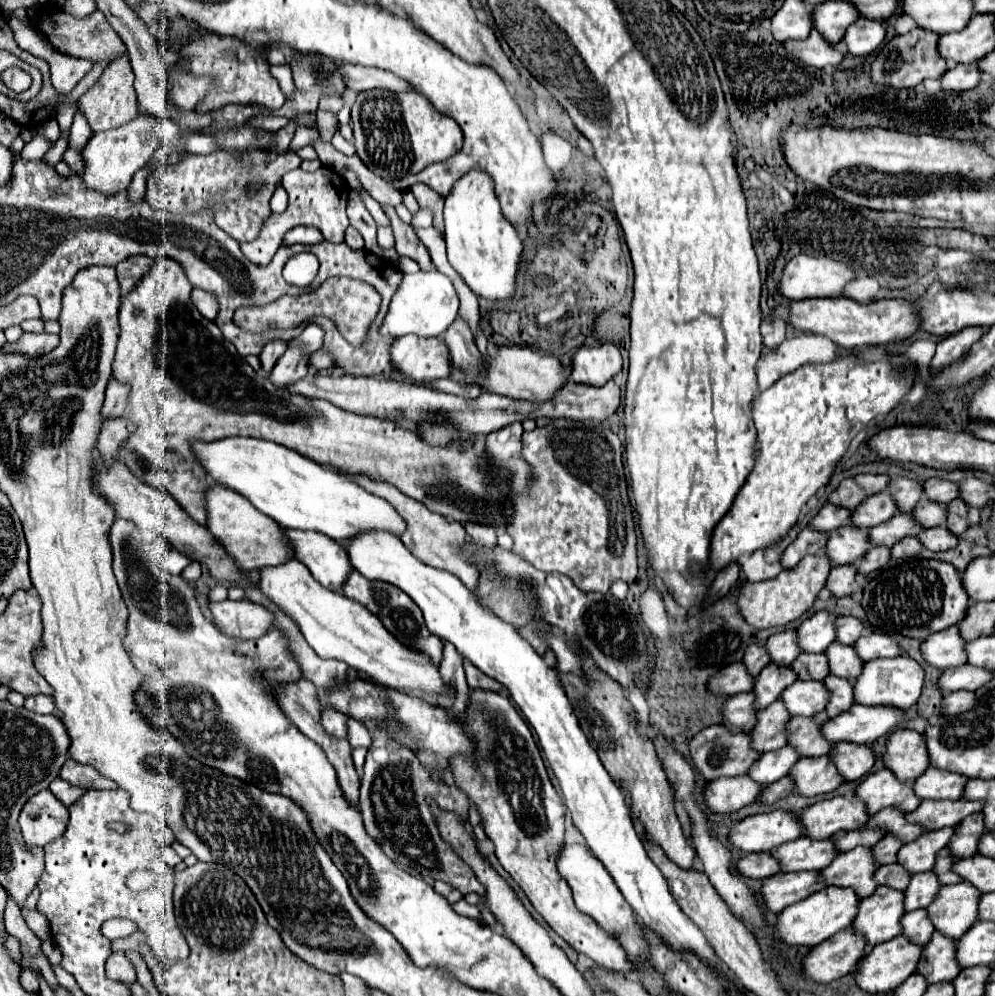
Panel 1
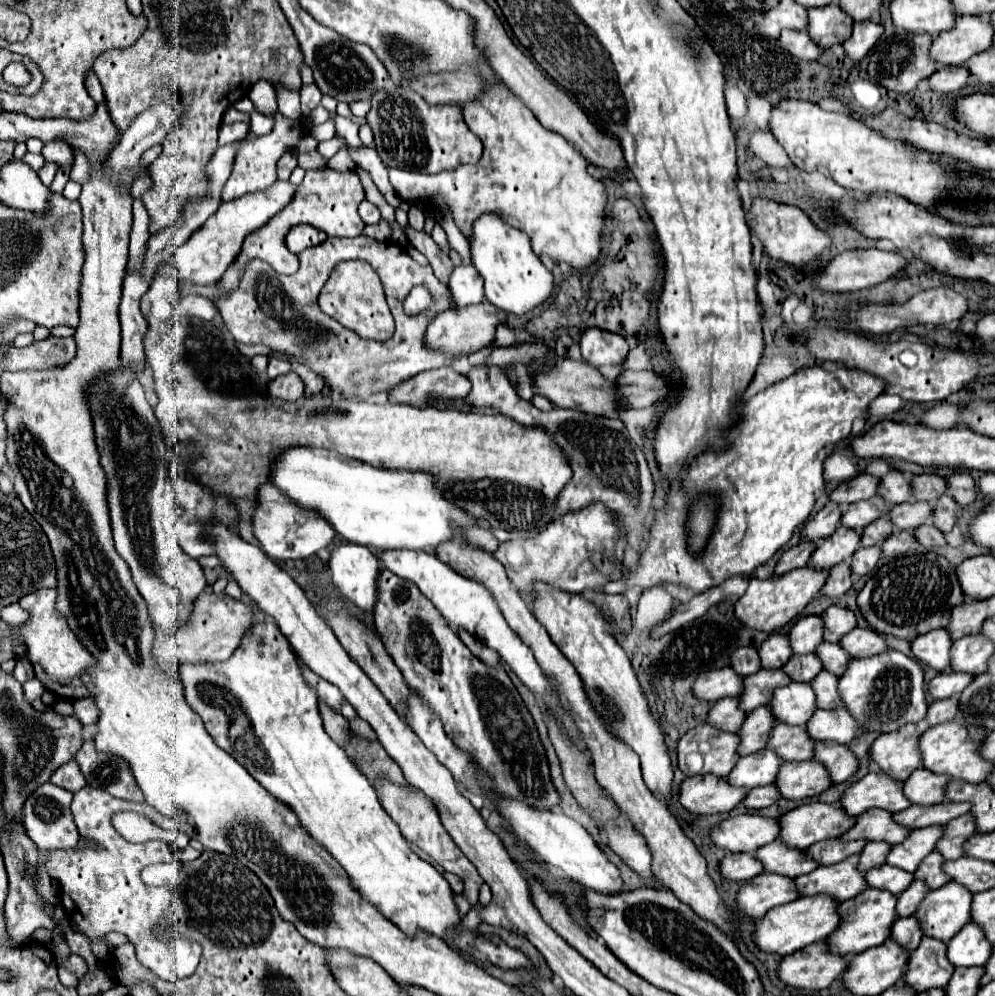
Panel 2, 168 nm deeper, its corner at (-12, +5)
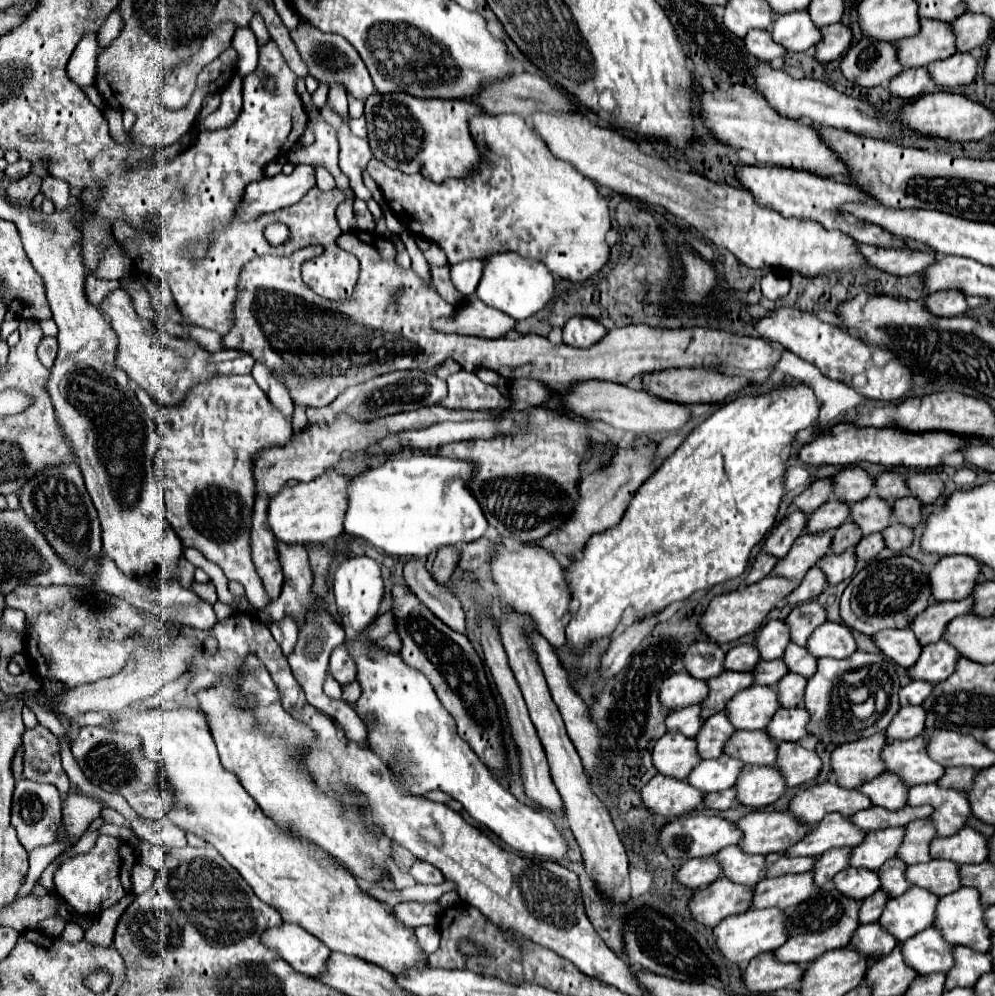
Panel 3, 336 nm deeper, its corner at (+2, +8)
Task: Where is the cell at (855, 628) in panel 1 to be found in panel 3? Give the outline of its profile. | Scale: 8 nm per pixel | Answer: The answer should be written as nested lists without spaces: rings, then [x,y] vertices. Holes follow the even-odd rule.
[[[816,601],[802,603],[802,607],[796,605],[786,617],[786,623],[790,623],[790,639],[798,645],[806,645],[814,629],[826,623],[826,609]]]

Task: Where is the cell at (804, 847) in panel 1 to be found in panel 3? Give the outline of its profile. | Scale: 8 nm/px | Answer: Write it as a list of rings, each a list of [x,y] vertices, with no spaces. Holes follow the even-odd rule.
[[[738,845],[718,851],[716,859],[720,859],[724,875],[736,883],[756,885],[758,881],[762,881],[766,877],[766,871],[768,871],[764,855],[744,853]]]

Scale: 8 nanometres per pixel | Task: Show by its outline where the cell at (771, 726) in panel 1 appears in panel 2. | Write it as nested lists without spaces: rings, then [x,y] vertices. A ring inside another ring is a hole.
[[[760,706],[760,708],[748,712],[744,726],[740,726],[740,730],[738,730],[738,738],[740,738],[738,754],[748,756],[748,754],[762,750],[766,746],[770,728],[774,724],[776,724],[776,718],[768,706]]]

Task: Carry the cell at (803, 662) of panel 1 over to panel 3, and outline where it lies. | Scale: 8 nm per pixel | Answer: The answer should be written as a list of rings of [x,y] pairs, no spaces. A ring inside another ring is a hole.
[[[782,659],[760,661],[758,667],[754,667],[754,683],[756,685],[776,685],[786,673],[788,673],[788,667]]]

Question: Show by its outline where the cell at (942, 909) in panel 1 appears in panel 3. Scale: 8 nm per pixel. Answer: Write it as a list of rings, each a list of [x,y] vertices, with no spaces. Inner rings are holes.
[[[910,887],[906,895],[890,899],[880,917],[880,925],[886,927],[898,941],[906,941],[934,925],[938,901],[940,897],[928,889]]]

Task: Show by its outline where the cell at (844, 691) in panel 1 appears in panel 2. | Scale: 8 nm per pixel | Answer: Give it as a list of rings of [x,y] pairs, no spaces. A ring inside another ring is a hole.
[[[822,670],[812,682],[810,686],[816,690],[816,706],[824,708],[824,710],[834,710],[836,706],[842,706],[840,696],[838,696],[838,676]]]

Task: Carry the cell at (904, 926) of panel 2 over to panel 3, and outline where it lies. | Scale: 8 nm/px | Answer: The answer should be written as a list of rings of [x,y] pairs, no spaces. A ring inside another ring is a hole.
[[[868,923],[868,925],[860,925],[858,931],[854,933],[852,947],[878,959],[882,955],[888,955],[896,947],[896,939],[882,925]]]

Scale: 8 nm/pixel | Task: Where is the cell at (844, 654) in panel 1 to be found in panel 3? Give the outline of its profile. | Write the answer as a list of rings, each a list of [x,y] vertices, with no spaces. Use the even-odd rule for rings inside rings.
[[[790,643],[790,647],[786,647],[784,659],[786,659],[786,665],[790,667],[792,673],[800,673],[800,675],[804,675],[808,679],[816,673],[818,659],[814,655],[810,655],[806,647]]]

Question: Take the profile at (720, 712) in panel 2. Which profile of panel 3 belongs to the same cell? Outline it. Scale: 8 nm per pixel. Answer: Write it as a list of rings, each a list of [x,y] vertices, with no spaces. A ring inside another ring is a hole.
[[[690,705],[678,711],[672,711],[666,717],[666,727],[668,731],[680,731],[686,737],[696,737],[700,727],[702,727],[702,717],[700,717],[702,705]]]

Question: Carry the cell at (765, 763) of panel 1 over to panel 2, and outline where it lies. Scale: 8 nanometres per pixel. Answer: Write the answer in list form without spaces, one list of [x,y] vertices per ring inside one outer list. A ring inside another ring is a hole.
[[[760,750],[756,754],[744,756],[736,762],[732,768],[732,774],[726,776],[726,782],[736,788],[756,788],[756,786],[766,786],[772,784],[776,778],[776,772],[780,768],[782,760],[770,752],[770,750]]]

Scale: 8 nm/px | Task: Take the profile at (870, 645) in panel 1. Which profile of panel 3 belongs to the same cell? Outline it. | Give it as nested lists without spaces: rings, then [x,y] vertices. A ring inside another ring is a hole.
[[[826,621],[814,635],[810,637],[810,643],[806,649],[814,657],[834,657],[834,659],[846,659],[850,657],[858,647],[856,639],[852,637],[852,631],[844,623],[830,623]]]

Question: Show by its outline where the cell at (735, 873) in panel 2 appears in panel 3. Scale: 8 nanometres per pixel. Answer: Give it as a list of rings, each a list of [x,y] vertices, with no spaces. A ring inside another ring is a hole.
[[[714,855],[700,857],[700,859],[688,859],[676,873],[676,879],[690,889],[708,887],[718,877],[722,877],[722,867]]]

